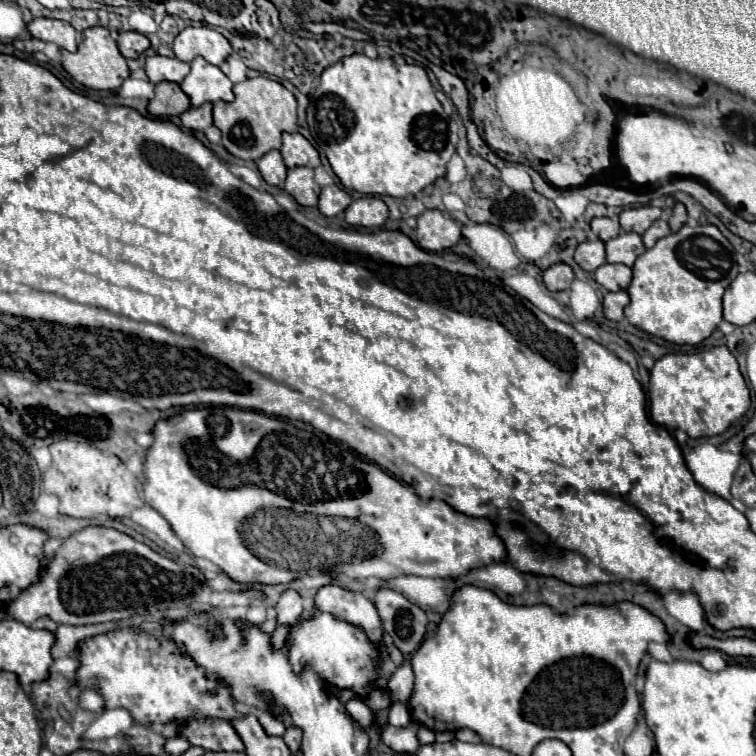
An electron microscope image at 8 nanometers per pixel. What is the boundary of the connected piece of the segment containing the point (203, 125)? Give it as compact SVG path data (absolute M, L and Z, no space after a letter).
M206 102L202 106L192 106L180 116L180 120L188 130L206 130L212 124L212 104Z

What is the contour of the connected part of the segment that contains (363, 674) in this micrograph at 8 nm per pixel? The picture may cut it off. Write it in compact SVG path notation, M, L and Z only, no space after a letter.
M316 614L308 622L300 622L292 626L288 636L292 644L290 662L294 672L302 672L304 664L310 664L312 670L326 682L330 692L340 698L340 702L348 702L350 698L366 698L372 690L372 682L378 676L378 648L366 638L366 634L332 614Z

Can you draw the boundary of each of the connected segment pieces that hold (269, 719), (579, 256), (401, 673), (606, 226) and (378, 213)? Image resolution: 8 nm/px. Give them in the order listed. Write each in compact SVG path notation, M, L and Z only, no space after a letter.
M262 712L260 714L260 724L262 724L262 728L266 730L266 734L268 736L282 736L284 734L284 724L280 722L280 720L276 720L272 714L268 714L268 712Z
M586 240L582 244L578 244L574 260L580 268L594 272L598 266L602 266L606 262L606 252L604 252L604 242L600 240Z
M406 660L402 666L398 666L388 682L388 694L394 702L402 702L408 704L408 698L412 696L414 690L414 674L412 674L412 666L410 660Z
M594 218L590 226L592 226L592 232L604 242L620 234L620 224L612 218Z
M378 196L358 198L346 210L346 222L352 226L374 228L374 226L382 226L386 218L388 218L388 208Z

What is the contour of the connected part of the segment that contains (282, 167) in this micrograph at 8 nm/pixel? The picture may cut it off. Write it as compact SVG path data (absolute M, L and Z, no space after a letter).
M270 150L268 154L264 154L258 162L258 170L262 174L262 178L278 188L284 188L284 178L286 178L286 164L282 160L282 154L278 150Z

